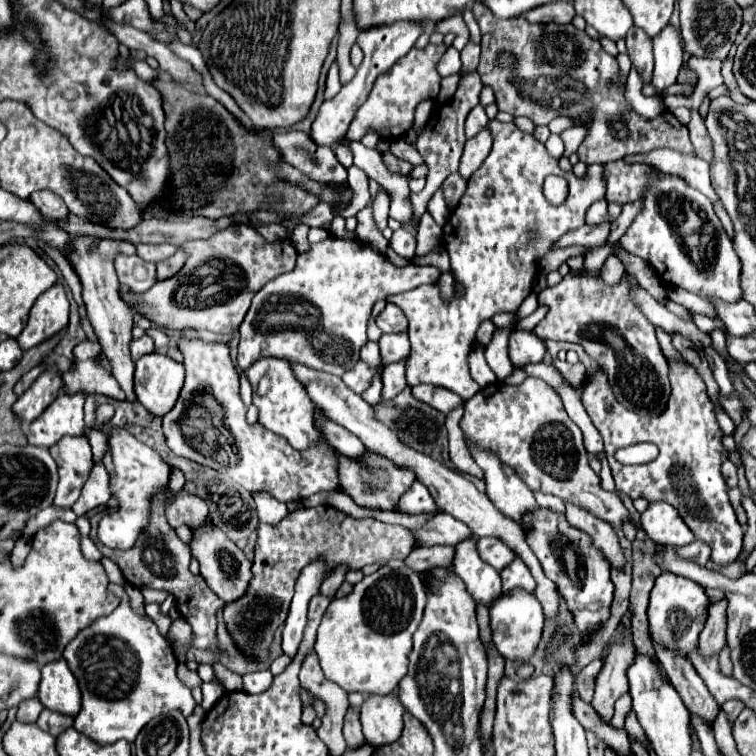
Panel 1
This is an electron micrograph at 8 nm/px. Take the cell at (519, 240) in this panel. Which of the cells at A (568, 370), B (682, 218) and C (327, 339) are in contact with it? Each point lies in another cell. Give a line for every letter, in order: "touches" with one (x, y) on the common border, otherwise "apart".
A: apart
B: touches (605, 181)
C: touches (411, 290)

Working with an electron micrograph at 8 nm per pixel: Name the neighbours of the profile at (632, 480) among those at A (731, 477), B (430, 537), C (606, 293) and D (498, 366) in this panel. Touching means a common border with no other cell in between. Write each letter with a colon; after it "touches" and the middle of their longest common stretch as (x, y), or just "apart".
A: touches (722, 474)
B: apart
C: touches (632, 410)
D: apart

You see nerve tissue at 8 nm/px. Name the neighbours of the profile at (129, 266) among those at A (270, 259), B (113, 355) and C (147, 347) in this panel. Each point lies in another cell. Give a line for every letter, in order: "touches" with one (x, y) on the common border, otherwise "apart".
A: touches (139, 292)
B: touches (117, 273)
C: apart

